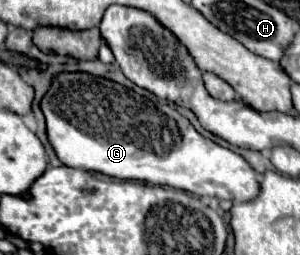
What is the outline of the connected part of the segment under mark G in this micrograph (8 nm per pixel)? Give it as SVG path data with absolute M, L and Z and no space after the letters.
M81 71L57 73L51 79L51 87L43 95L39 105L47 123L49 143L53 145L59 161L67 167L83 169L87 173L95 171L123 181L145 181L151 185L167 185L187 191L195 197L209 195L217 199L229 199L233 203L249 201L259 193L259 177L241 155L199 135L195 127L189 123L189 119L185 119L169 103L141 97L133 89L119 85L111 79L95 77Z

